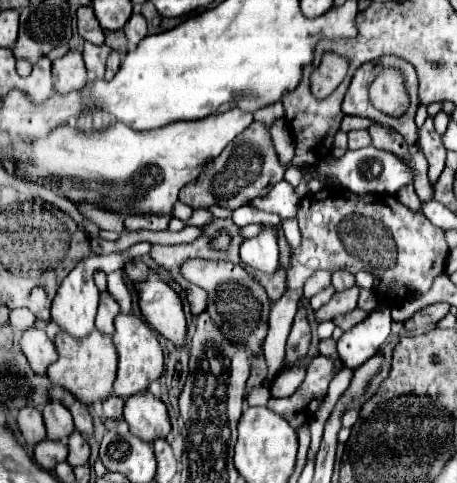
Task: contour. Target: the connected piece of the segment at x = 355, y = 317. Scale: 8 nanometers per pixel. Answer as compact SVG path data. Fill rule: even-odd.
M354 310L354 312L348 312L348 314L344 314L344 316L336 316L336 318L334 318L334 324L336 324L336 326L338 326L338 324L358 324L362 318L366 318L366 312Z

